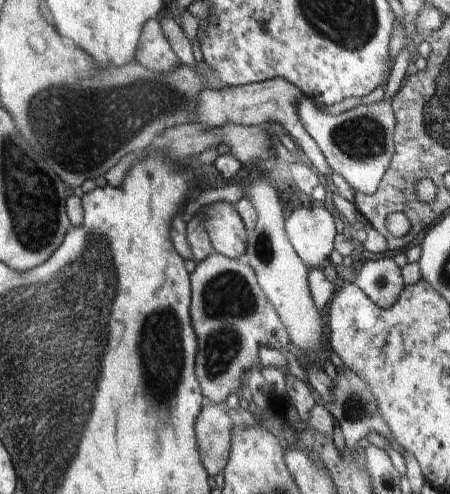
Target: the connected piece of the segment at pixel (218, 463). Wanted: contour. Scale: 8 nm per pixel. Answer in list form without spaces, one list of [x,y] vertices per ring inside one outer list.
[[[204,400],[195,426],[193,427],[199,458],[202,462],[203,468],[208,474],[208,477],[216,477],[218,474],[223,472],[227,461],[229,460],[233,422],[225,413],[223,408],[224,404],[214,405],[208,400]]]

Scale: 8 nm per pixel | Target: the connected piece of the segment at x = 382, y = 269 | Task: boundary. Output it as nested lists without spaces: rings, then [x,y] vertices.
[[[393,258],[366,261],[355,284],[380,307],[394,305],[404,289],[402,268]]]

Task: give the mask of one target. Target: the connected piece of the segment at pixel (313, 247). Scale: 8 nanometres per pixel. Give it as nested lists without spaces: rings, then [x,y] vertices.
[[[323,204],[302,206],[285,221],[285,234],[308,269],[324,268],[336,237],[335,215]]]

